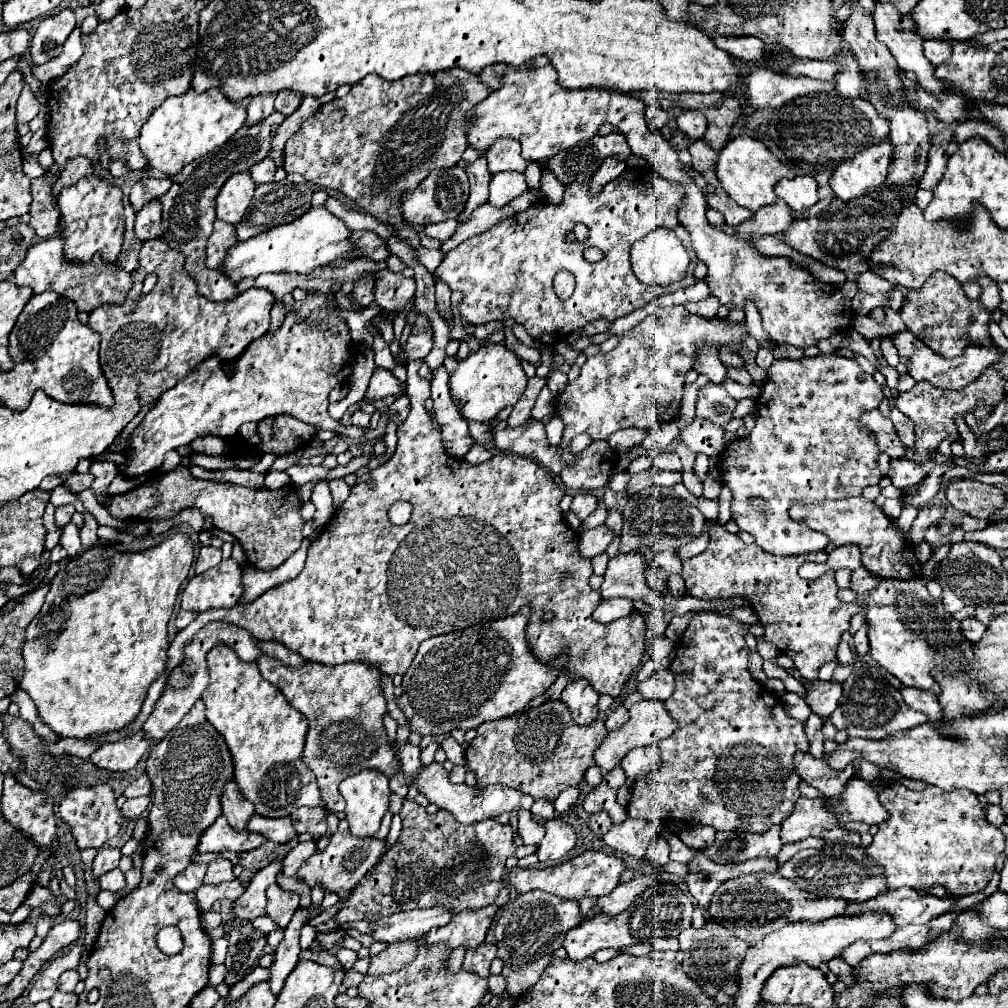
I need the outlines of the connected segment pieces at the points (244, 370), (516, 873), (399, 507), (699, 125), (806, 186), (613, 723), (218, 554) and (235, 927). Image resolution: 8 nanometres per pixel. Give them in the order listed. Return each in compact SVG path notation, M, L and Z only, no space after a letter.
M310 292L310 296L302 302L294 304L294 312L286 306L288 314L286 320L282 322L282 328L274 334L264 334L262 338L254 340L242 356L238 356L232 366L234 366L234 376L228 376L224 370L226 362L220 362L216 356L200 362L184 380L180 380L174 388L166 390L154 408L146 414L142 424L132 432L130 444L124 450L126 462L118 464L118 472L126 478L140 478L140 476L150 476L156 470L162 468L164 454L170 450L176 450L178 446L188 446L192 440L200 436L222 436L222 438L234 438L238 428L244 422L260 422L268 416L278 416L278 414L290 414L304 424L310 424L318 430L336 430L337 434L343 434L350 438L359 438L365 433L358 426L343 426L328 414L328 394L334 386L346 384L346 380L352 374L352 366L356 364L356 354L352 350L352 338L346 322L338 316L338 310L334 302L330 302L326 296Z
M588 850L564 864L558 866L550 866L550 868L512 868L508 872L508 884L512 884L516 888L518 894L530 892L530 890L542 890L542 892L550 892L556 894L560 898L566 900L582 900L582 898L600 898L606 896L608 892L612 892L612 888L618 886L620 882L620 872L624 870L624 862L620 858L608 856L604 852L596 852L596 850Z
M397 501L388 511L388 517L392 524L406 524L412 514L412 505L409 502Z
M692 110L692 112L682 112L678 118L678 128L688 134L690 138L702 138L706 132L706 116L700 110Z
M796 176L794 180L780 180L774 188L794 212L806 212L818 202L818 186L812 176Z
M620 706L620 708L616 708L616 710L608 716L608 720L606 720L606 728L608 728L608 730L616 730L616 728L620 728L622 724L626 724L628 718L630 718L628 710L626 710L624 706Z
M202 546L194 570L196 570L196 574L202 574L202 572L206 572L208 568L218 566L220 562L222 562L222 550L218 550L218 548L214 548L214 546Z
M234 922L228 930L228 942L230 946L224 966L230 974L226 974L224 982L228 988L232 988L240 980L244 980L246 974L242 972L248 972L256 966L256 960L262 956L262 950L266 946L266 934L262 934L248 922Z

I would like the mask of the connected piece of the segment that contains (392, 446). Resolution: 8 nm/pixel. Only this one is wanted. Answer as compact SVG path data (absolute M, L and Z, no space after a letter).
M389 422L386 427L384 441L386 443L387 450L382 456L389 458L394 454L397 444L397 425L393 422Z

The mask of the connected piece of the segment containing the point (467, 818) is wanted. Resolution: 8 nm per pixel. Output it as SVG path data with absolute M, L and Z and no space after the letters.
M432 762L428 766L420 766L420 772L412 778L412 784L418 786L418 790L432 802L436 804L438 808L442 810L448 810L454 814L454 818L460 822L460 824L474 824L474 822L482 822L482 820L488 820L488 818L496 818L498 814L502 812L512 812L516 808L524 808L524 810L530 810L532 804L534 804L534 798L532 796L524 796L520 792L514 792L512 788L508 786L488 786L484 788L480 794L474 794L474 790L468 786L468 784L452 784L448 780L448 772L444 770L442 764L438 762Z

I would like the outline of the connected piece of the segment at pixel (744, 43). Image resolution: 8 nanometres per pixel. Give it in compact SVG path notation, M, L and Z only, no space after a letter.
M718 36L714 38L714 44L728 52L730 56L734 58L740 58L744 62L758 62L766 56L766 48L764 48L764 42L762 40L756 40L756 38L734 38L734 36Z

